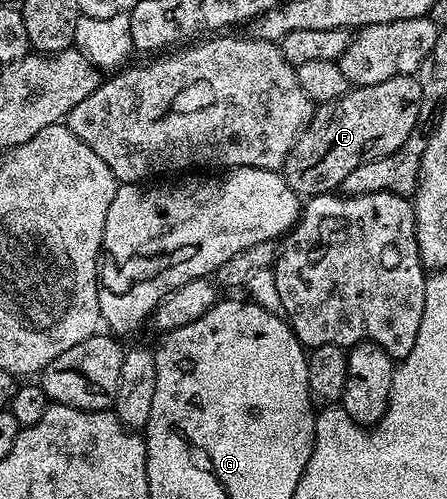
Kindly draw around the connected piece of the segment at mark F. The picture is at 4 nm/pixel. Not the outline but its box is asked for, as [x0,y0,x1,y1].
[283,76,423,198]

